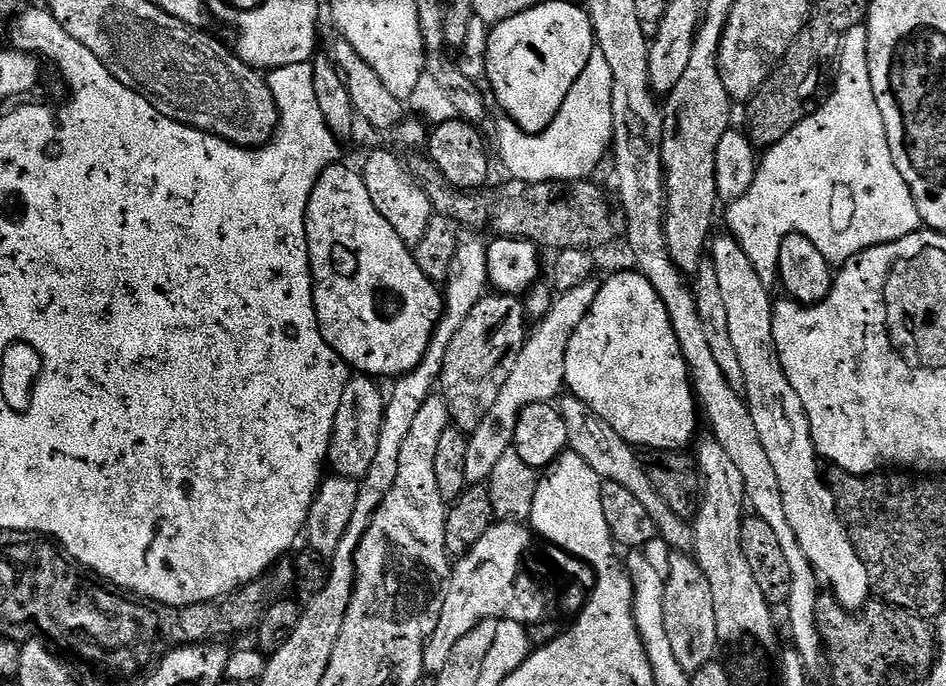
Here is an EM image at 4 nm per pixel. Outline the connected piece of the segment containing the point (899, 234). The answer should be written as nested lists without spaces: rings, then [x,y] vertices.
[[[844,52],[841,56],[839,53],[838,64],[839,60],[840,77],[836,80],[832,96],[827,98],[820,109],[817,107],[811,114],[805,115],[799,124],[794,125],[778,143],[759,157],[756,176],[750,186],[738,199],[727,205],[731,235],[747,254],[756,277],[766,286],[771,285],[771,280],[773,283],[777,279],[776,253],[785,236],[806,238],[823,259],[825,256],[828,260],[843,262],[867,248],[900,240],[918,228],[916,203],[901,176],[891,177],[892,192],[888,188],[880,192],[880,176],[887,172],[895,173],[896,167],[886,142],[882,116],[878,114],[875,104],[866,102],[870,89],[865,75],[865,53]]]

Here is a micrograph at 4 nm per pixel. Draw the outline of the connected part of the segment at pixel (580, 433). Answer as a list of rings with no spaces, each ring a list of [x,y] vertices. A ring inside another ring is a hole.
[[[571,394],[561,395],[558,400],[558,411],[564,424],[566,440],[570,445],[571,451],[579,454],[589,468],[596,472],[601,481],[608,482],[608,480],[613,480],[614,483],[621,484],[624,487],[623,491],[640,503],[641,508],[648,515],[648,519],[655,522],[659,527],[661,524],[666,531],[672,532],[679,524],[682,524],[681,517],[677,516],[674,510],[670,510],[667,502],[654,490],[650,478],[644,472],[641,457],[636,457],[639,455],[611,428],[601,424],[588,411],[582,401],[577,400]]]

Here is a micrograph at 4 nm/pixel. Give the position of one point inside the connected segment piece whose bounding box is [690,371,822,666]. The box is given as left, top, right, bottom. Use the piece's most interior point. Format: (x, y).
(730, 427)

